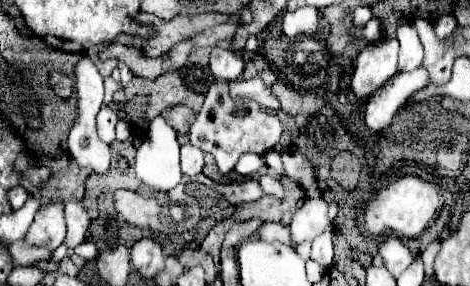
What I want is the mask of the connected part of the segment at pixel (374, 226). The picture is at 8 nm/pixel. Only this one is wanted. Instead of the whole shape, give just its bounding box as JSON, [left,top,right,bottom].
[361,176,441,240]

